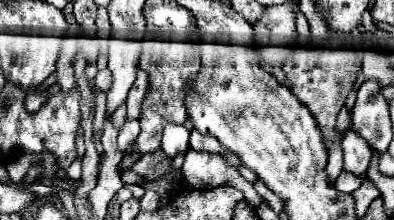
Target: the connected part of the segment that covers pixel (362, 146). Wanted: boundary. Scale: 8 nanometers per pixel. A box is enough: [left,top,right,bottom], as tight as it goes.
[343,130,371,174]

